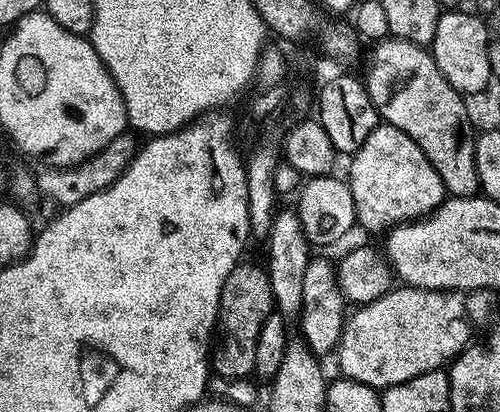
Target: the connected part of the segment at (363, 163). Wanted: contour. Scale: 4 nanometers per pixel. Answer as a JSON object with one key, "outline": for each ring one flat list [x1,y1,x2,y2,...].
{"outline":[[387,124,376,126,374,132,370,132,370,136,366,136,366,144,362,144,362,148,358,148,355,154,351,155,349,162,352,163,348,166,346,181,354,196,354,208,359,229,383,235,395,227,404,225,405,222,415,222,431,214,445,200,444,185,438,172,434,172,430,160,426,160,426,152,422,152,422,148,418,148,418,144,414,144,414,140,410,140,410,136,406,136,406,132,393,126]]}

